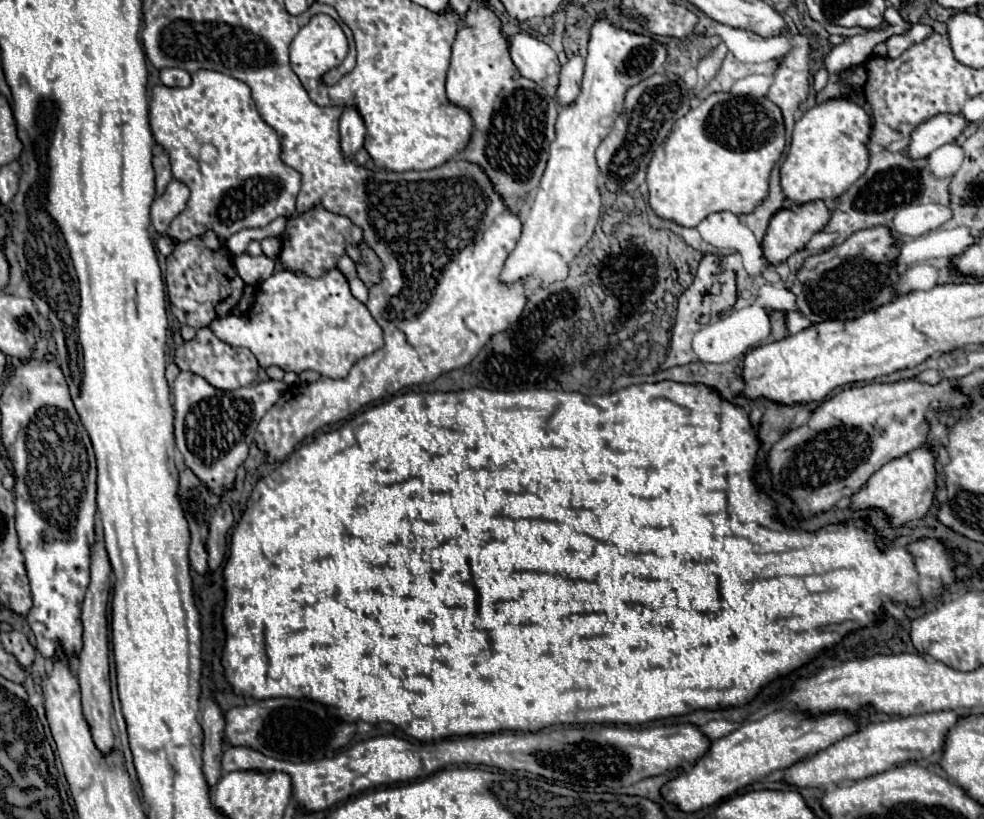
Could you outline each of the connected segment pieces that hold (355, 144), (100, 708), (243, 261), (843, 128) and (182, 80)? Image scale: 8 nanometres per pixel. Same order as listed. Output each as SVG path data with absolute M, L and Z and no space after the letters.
M346 107L340 117L340 147L342 155L348 159L354 159L356 151L364 145L366 127L362 117L354 107Z
M96 541L92 547L92 581L88 585L84 603L82 603L82 625L84 625L84 647L78 655L78 681L82 691L82 713L86 723L90 725L90 733L94 737L96 747L102 753L114 751L114 733L110 727L112 717L112 699L110 699L110 679L108 679L108 621L106 621L106 603L110 591L110 561L102 541Z
M240 255L236 257L234 267L246 285L260 285L266 277L274 273L274 261L268 259L266 255L260 255L260 257Z
M828 99L808 109L792 131L792 141L786 159L780 167L780 187L786 199L796 205L810 201L838 199L868 167L868 139L870 139L868 113L846 99Z
M162 69L160 81L168 87L188 87L190 85L190 73L184 69Z

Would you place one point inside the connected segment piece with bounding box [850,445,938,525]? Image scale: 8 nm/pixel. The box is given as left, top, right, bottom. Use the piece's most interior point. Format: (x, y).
(904, 488)

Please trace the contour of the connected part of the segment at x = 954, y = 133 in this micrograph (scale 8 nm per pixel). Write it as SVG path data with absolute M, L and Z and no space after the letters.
M962 115L930 117L910 133L910 141L904 153L910 159L928 157L934 149L946 143L952 143L964 131L964 127L966 127L966 121Z

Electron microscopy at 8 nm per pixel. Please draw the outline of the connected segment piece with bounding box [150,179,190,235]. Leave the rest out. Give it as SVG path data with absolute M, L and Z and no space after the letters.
M172 179L166 193L162 197L158 197L154 203L152 203L152 209L150 209L150 219L152 219L152 225L154 229L164 235L168 225L172 223L172 219L182 213L182 209L186 207L186 201L188 201L188 195L190 191L186 189L186 185L182 181L176 181Z

